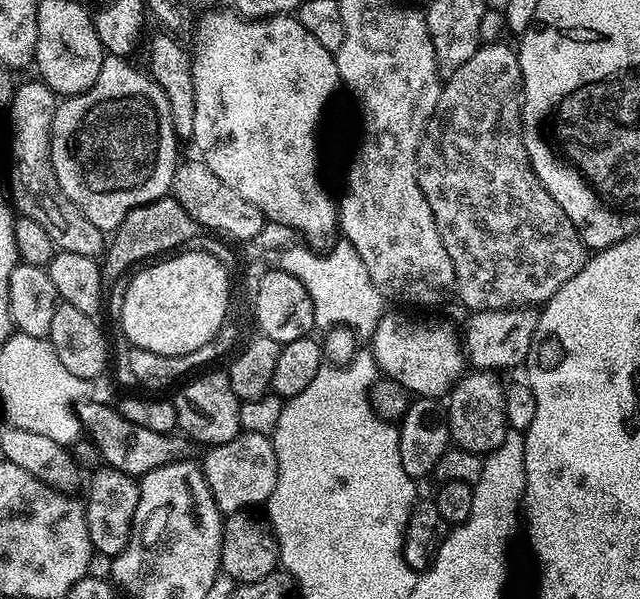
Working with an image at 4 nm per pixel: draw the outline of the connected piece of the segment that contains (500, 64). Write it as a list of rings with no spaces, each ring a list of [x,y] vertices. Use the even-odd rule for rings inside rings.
[[[505,42],[482,44],[459,70],[455,70],[441,85],[441,97],[435,106],[433,116],[425,126],[417,151],[417,177],[419,190],[423,190],[423,198],[427,198],[427,206],[431,206],[431,214],[435,218],[435,226],[439,230],[439,238],[447,250],[447,258],[451,258],[453,279],[455,281],[455,296],[473,312],[506,312],[509,308],[536,309],[544,306],[554,294],[560,290],[583,263],[583,245],[578,237],[573,223],[563,214],[563,210],[547,194],[547,190],[533,173],[531,162],[527,158],[525,144],[521,141],[521,64],[517,61],[517,52],[509,49]]]

